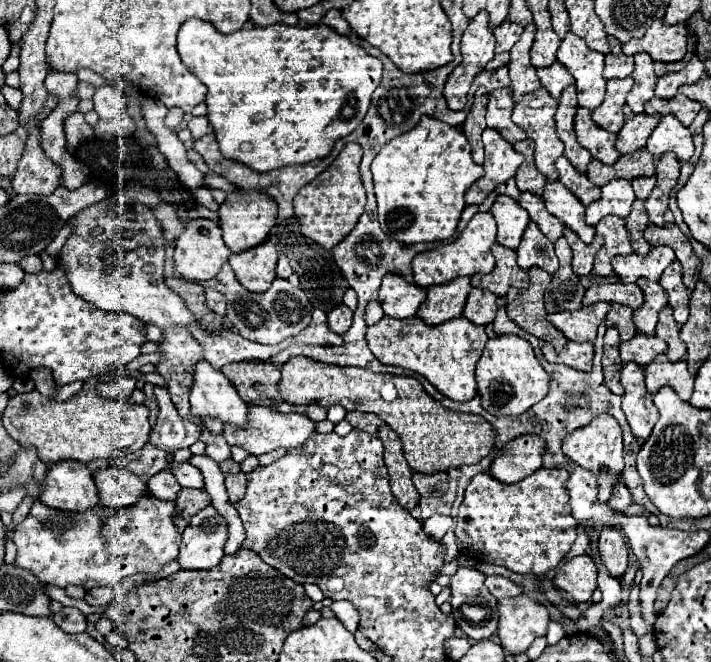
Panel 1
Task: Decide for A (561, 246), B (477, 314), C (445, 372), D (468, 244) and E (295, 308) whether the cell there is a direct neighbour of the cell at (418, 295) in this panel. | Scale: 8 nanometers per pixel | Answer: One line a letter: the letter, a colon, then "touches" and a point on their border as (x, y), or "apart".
A: apart
B: apart
C: touches (398, 318)
D: touches (419, 285)
E: apart

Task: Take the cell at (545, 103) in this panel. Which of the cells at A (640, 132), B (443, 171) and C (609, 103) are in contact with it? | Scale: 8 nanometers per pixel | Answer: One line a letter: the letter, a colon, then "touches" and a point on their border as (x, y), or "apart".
A: apart
B: apart
C: apart

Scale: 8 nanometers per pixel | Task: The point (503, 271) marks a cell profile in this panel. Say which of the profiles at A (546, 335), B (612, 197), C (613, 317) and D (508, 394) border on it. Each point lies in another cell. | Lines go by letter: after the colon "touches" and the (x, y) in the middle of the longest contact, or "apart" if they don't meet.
A: touches (520, 288)
B: apart
C: apart
D: apart

